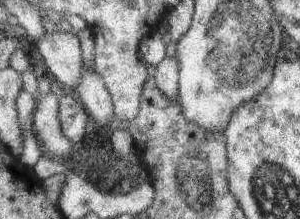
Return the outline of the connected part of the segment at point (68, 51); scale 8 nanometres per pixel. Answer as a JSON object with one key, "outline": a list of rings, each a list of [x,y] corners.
{"outline":[[[59,28],[47,32],[36,44],[52,75],[62,83],[66,92],[76,94],[85,67],[81,41],[71,32]]]}

